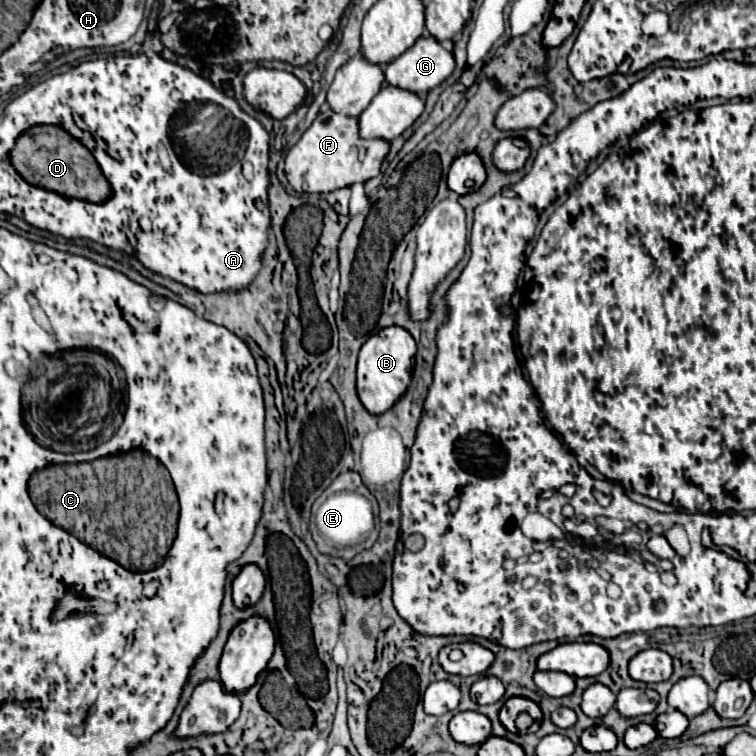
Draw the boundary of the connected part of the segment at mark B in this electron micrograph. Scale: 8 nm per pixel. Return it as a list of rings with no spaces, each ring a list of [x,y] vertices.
[[[390,326],[376,332],[360,348],[356,368],[356,390],[358,398],[370,414],[384,414],[404,394],[410,384],[410,364],[416,354],[414,338],[400,326]]]

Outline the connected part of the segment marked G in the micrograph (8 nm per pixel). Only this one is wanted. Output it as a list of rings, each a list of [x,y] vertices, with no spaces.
[[[426,34],[426,36],[420,36],[416,40],[416,44],[412,48],[408,48],[404,54],[400,54],[398,58],[394,58],[384,74],[386,74],[386,80],[388,84],[392,86],[400,86],[400,88],[406,88],[406,90],[416,90],[418,94],[428,94],[432,88],[436,88],[440,82],[444,82],[454,70],[454,56],[452,52],[448,52],[434,36]]]

